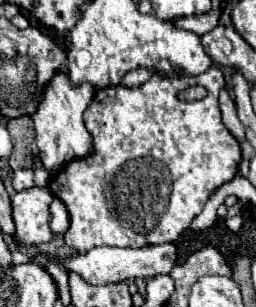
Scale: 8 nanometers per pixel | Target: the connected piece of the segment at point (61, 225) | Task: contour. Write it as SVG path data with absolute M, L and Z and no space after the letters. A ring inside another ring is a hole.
M64 203L50 205L50 229L52 233L60 233L60 235L68 229L68 211Z

